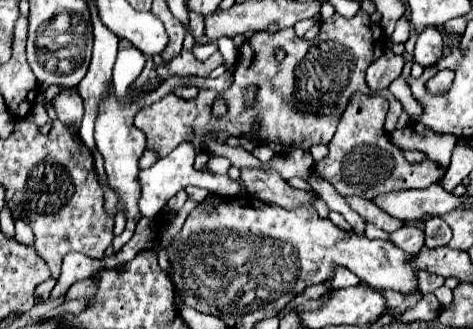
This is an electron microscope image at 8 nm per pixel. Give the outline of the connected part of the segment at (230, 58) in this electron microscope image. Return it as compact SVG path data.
M219 38L217 46L219 46L219 52L221 52L221 56L223 56L225 62L235 62L237 48L235 48L235 44L233 44L231 38Z

